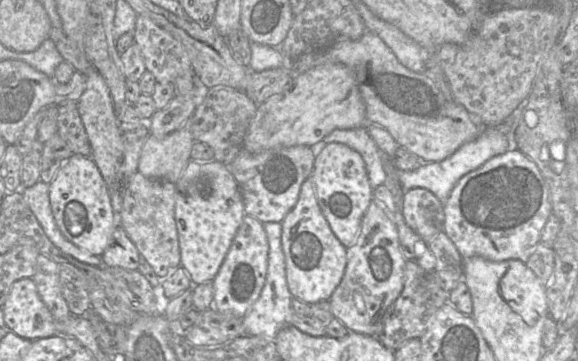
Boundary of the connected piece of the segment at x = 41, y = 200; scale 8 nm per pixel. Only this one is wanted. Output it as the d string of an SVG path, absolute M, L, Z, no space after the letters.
M39 180L33 186L21 188L25 202L32 210L49 239L64 253L93 266L104 266L101 256L96 256L69 241L60 231L53 215L49 184Z

